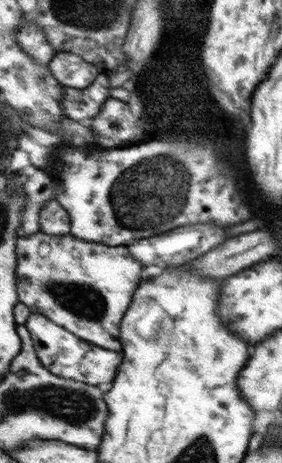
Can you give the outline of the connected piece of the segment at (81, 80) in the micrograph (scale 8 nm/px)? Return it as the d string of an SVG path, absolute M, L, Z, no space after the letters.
M57 52L48 65L62 86L86 89L100 74L99 69L74 53Z

